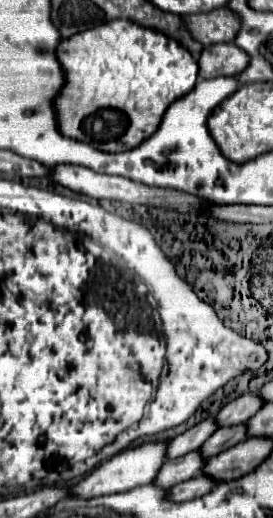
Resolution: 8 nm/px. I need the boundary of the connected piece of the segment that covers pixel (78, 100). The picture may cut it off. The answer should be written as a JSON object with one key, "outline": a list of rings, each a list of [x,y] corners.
{"outline":[[[112,20],[62,40],[56,58],[64,70],[64,86],[54,98],[58,130],[102,152],[132,150],[150,138],[166,108],[188,94],[198,76],[198,64],[184,46],[126,20]]]}

